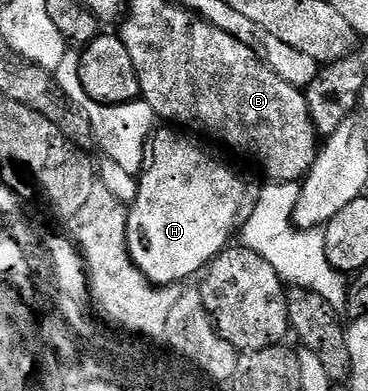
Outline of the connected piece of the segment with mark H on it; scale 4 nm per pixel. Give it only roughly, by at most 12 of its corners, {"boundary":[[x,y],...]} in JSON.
{"boundary":[[178,128],[150,138],[127,249],[156,287],[232,244],[256,194]]}

